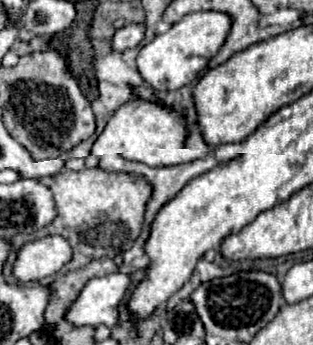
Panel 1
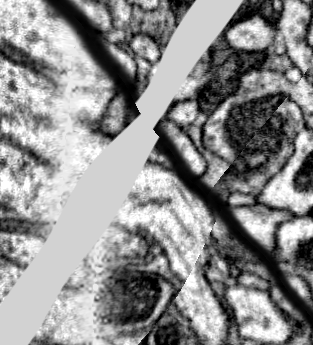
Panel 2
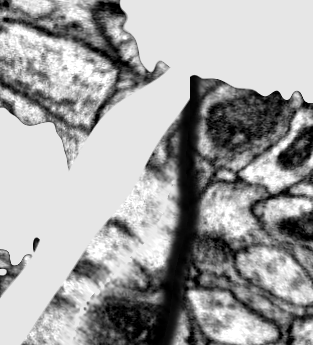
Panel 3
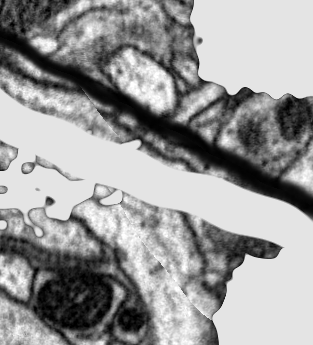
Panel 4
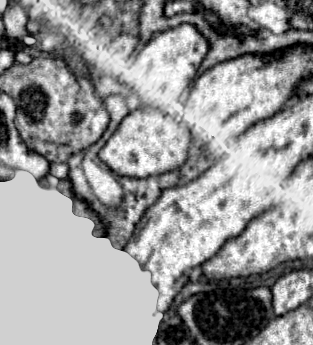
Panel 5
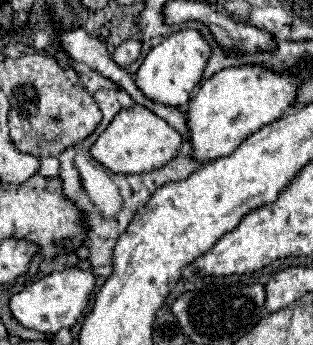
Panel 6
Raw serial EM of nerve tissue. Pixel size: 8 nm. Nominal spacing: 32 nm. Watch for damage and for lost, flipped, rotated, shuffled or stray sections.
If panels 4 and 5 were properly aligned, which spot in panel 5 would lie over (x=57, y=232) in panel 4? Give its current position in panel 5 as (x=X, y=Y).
(x=250, y=252)

